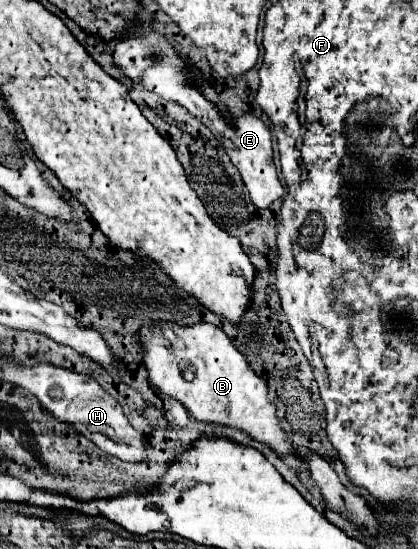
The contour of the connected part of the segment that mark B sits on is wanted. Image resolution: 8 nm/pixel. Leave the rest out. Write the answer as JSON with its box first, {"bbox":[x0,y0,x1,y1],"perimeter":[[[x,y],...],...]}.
{"bbox":[140,322,314,488],"perimeter":[[[206,322],[190,328],[178,324],[150,324],[142,328],[140,338],[150,382],[162,394],[180,402],[194,420],[242,430],[250,438],[270,446],[288,468],[302,476],[302,484],[308,488],[314,486],[302,458],[280,428],[276,408],[268,400],[264,380],[248,366],[246,358],[234,348],[232,340],[220,328]]]}

